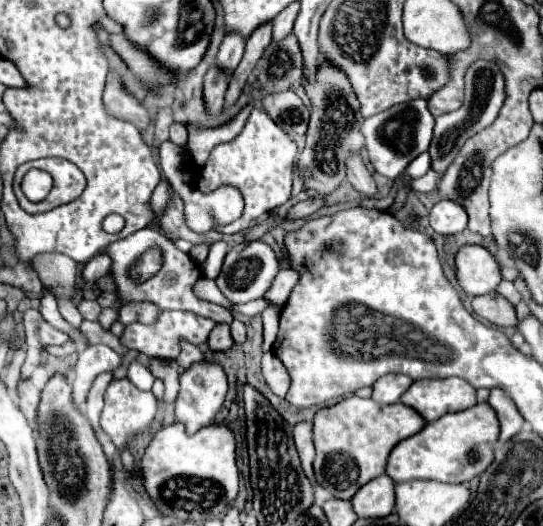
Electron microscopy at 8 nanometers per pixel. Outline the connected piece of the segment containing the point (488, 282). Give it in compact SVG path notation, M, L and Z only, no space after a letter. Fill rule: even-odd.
M463 245L455 255L455 275L467 295L485 295L499 281L499 265L495 257L481 245Z

